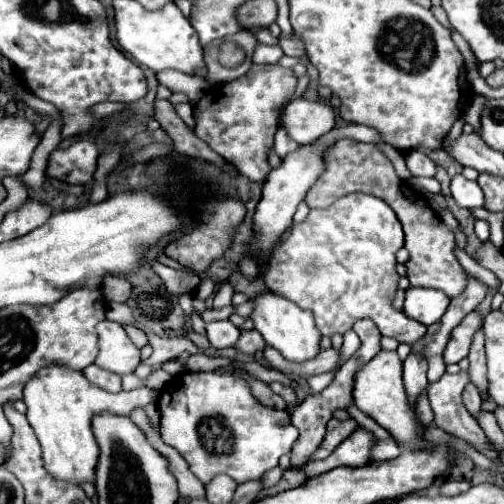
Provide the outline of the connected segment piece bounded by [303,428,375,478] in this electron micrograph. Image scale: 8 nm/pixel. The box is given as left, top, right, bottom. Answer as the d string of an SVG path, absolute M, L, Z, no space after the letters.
M357 428L357 432L351 434L347 440L343 440L329 458L309 462L303 472L307 478L313 478L339 466L351 466L351 468L365 466L369 462L367 456L371 454L371 446L373 446L371 442L375 442L375 436L365 428Z

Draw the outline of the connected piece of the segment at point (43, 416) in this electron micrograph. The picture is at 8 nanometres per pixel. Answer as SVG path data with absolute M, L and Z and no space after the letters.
M49 366L35 374L25 386L23 402L27 404L27 420L37 434L43 448L43 466L55 478L67 484L81 486L85 482L95 484L95 464L99 448L91 432L91 418L101 410L111 410L117 414L131 414L135 408L145 408L155 402L151 388L135 388L131 392L109 394L99 386L87 382L83 372L75 372L63 366Z

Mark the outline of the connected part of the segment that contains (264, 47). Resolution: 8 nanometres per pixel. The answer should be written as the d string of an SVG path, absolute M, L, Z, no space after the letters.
M259 44L253 54L255 64L277 64L279 58L283 56L283 50L279 46L269 46L269 44Z

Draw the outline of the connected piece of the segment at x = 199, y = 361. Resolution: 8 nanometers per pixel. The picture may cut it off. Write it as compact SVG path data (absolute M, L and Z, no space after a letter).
M193 354L185 362L187 370L193 370L193 372L211 372L217 366L227 366L227 364L229 364L227 358L211 358L205 354Z

